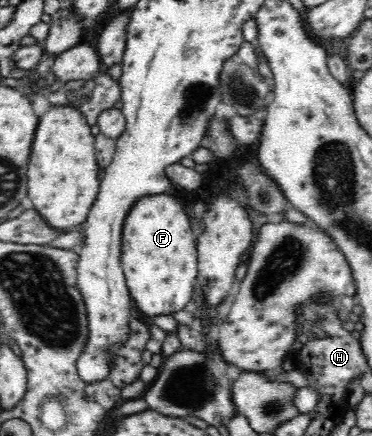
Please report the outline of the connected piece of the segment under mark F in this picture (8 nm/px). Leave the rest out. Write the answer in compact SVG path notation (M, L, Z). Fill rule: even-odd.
M174 191L146 194L125 216L121 265L134 306L146 316L173 315L194 297L197 282L198 225L186 212L184 197Z

